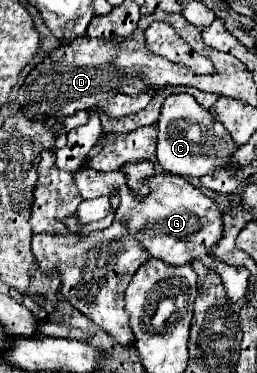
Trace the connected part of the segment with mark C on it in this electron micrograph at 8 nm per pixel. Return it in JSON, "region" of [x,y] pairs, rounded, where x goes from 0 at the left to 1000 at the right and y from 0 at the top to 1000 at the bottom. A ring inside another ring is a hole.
{"region":[[[661,252],[630,279],[630,306],[615,322],[615,440],[693,472],[778,477],[840,461],[840,450],[887,450],[903,461],[903,418],[918,413],[918,386],[903,386],[903,365],[872,354],[872,332],[833,322],[809,295],[770,284],[770,273],[739,252]]]}

